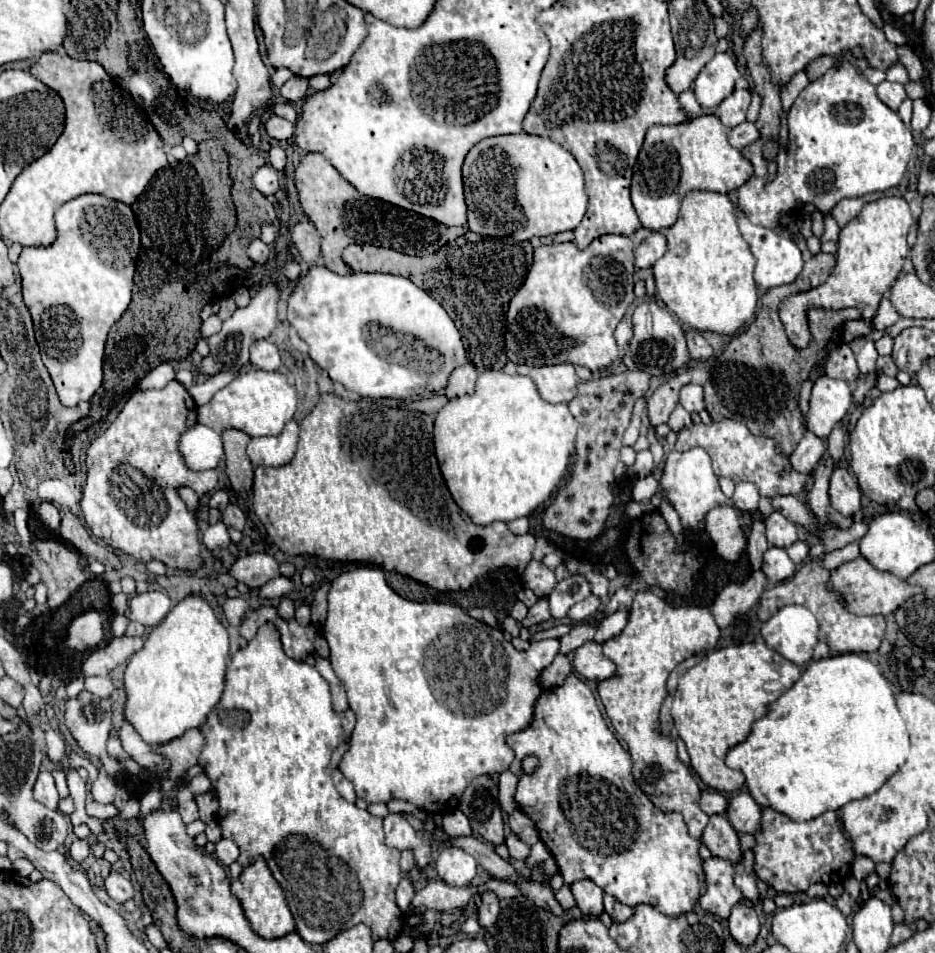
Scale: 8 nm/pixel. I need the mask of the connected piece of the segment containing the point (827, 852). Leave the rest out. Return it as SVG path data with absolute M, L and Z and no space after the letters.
M773 808L761 810L761 828L755 832L753 854L757 878L787 894L805 892L815 882L843 884L851 876L851 862L855 858L853 846L839 826L837 812L825 812L807 822L793 822Z

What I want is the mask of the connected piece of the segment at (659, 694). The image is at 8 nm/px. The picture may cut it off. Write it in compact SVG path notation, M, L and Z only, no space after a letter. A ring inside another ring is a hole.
M637 592L633 608L629 612L629 622L623 628L623 632L603 644L603 654L617 664L617 676L605 680L599 684L599 696L607 710L607 716L615 728L615 732L627 742L629 754L633 760L633 778L637 786L649 796L649 800L661 810L661 812L679 812L685 818L685 824L689 828L691 838L699 840L703 834L703 828L709 822L709 816L699 808L699 786L691 774L691 770L679 760L677 746L673 738L659 734L659 708L667 696L665 682L671 674L671 670L681 664L685 658L699 654L703 650L713 650L719 642L719 626L715 624L713 614L705 606L669 606L665 600L651 592Z

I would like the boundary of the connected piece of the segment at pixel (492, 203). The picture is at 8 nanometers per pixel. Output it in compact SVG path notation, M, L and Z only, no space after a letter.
M533 134L491 136L477 142L463 164L467 228L481 236L511 236L517 242L575 230L585 216L583 170L561 144Z

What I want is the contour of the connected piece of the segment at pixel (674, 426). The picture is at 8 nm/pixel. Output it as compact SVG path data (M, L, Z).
M675 406L675 410L671 412L669 420L667 420L667 426L673 430L673 432L679 432L681 428L689 428L691 426L691 416L689 412L683 408L683 406Z

